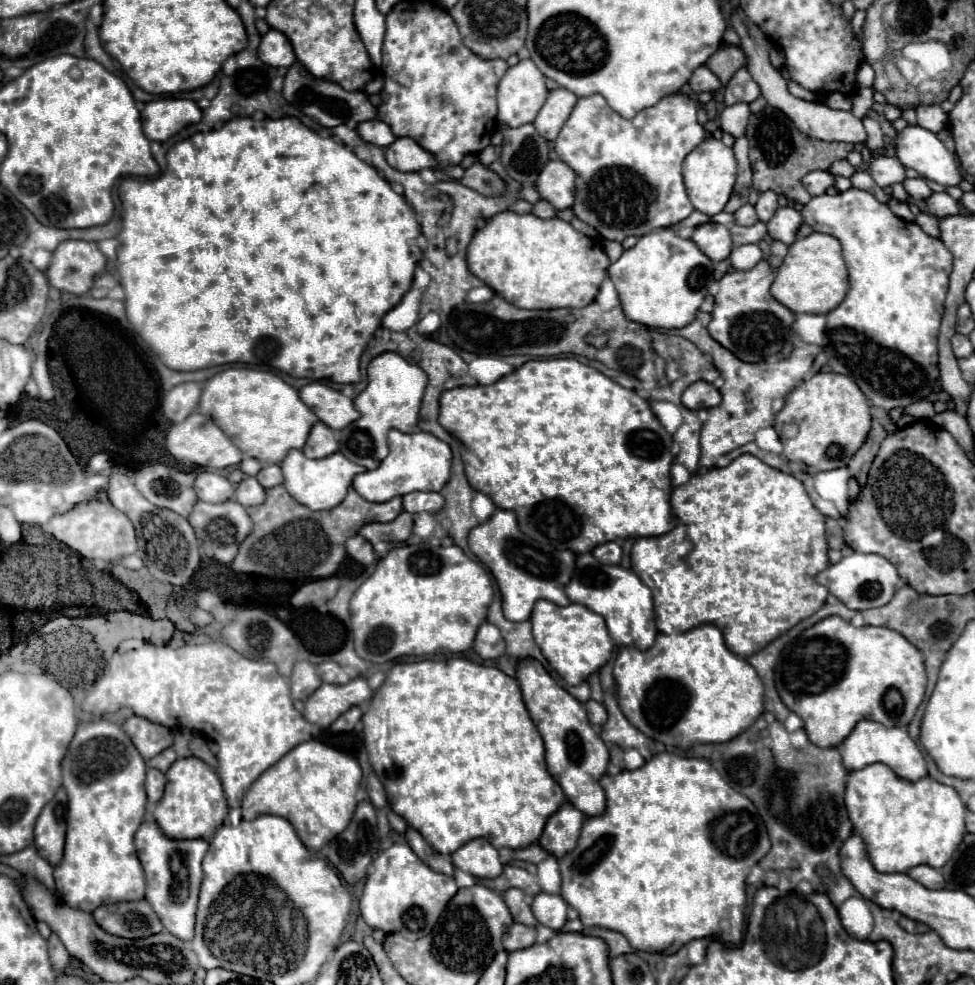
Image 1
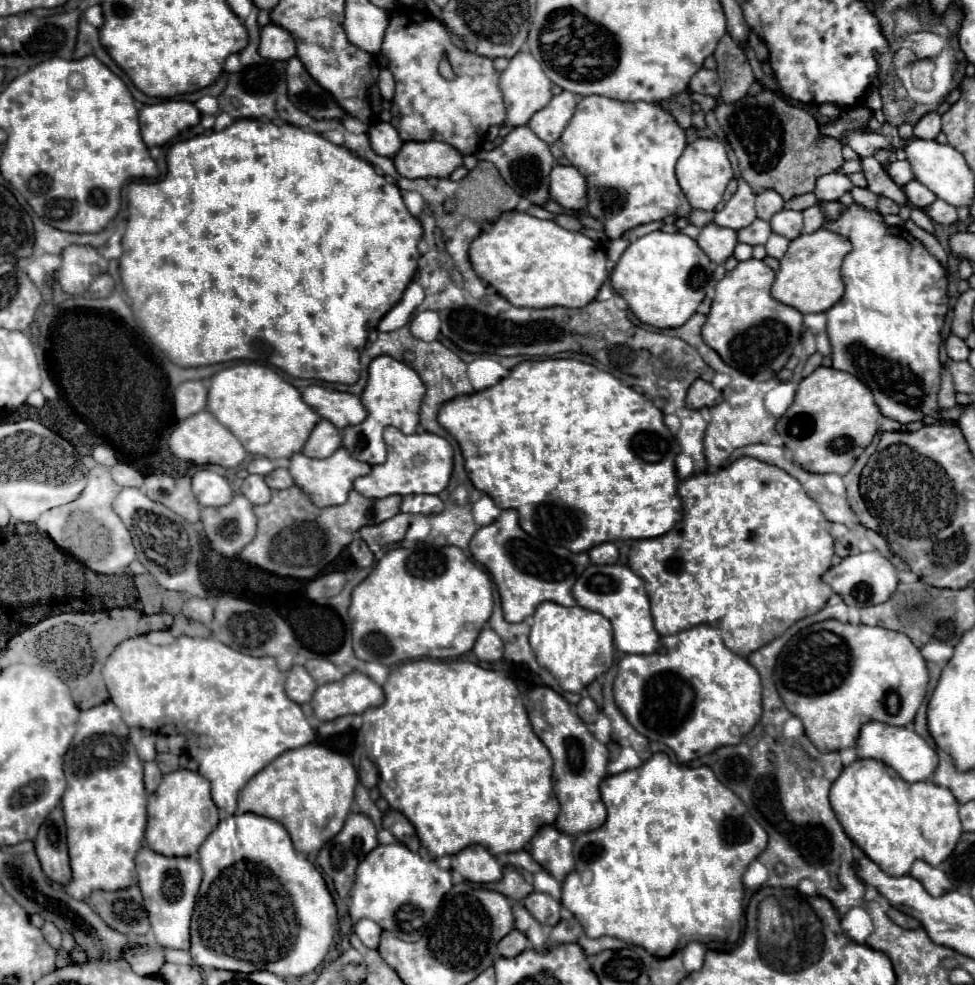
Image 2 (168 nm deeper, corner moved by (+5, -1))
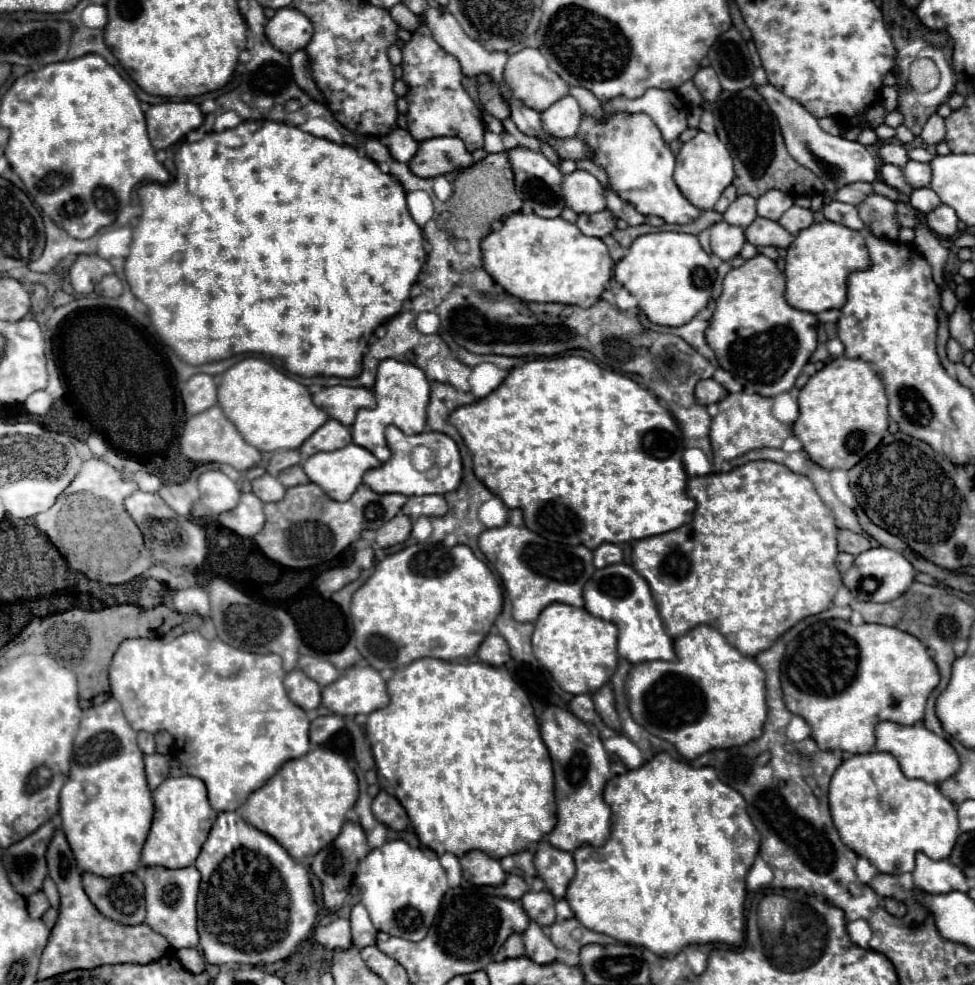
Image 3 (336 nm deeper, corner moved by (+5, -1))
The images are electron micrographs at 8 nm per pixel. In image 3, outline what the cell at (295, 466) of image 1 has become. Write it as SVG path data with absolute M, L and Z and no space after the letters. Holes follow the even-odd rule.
M349 444L345 448L333 450L333 452L317 452L313 456L307 458L307 462L303 464L303 470L307 472L307 476L311 478L311 482L319 484L325 494L337 502L345 502L353 496L353 492L357 490L357 486L363 482L363 474L371 468L381 466L383 462L377 460L369 450L357 446L357 444Z

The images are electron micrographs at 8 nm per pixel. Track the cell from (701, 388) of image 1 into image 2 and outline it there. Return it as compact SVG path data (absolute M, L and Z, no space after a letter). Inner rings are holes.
M695 380L695 382L691 384L691 388L687 390L685 404L687 404L687 408L699 410L699 408L705 408L705 406L715 406L715 404L719 404L721 400L723 400L721 392L715 390L709 382L705 382L705 380Z

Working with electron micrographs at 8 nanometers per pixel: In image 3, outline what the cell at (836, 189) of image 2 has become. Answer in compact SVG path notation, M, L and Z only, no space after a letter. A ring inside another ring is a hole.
M855 182L855 184L849 184L849 186L841 188L835 194L835 200L841 200L841 202L853 204L853 206L859 206L871 194L875 194L873 184L869 184L869 182Z

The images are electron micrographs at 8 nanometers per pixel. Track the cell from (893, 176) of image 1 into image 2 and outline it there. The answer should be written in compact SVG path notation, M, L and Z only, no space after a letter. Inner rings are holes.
M893 160L891 164L887 164L887 174L897 186L905 186L909 180L913 180L913 172L907 160Z

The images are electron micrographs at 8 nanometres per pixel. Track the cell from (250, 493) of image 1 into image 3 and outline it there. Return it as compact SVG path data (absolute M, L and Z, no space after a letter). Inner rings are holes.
M263 474L261 478L253 480L251 486L253 486L253 494L263 502L279 502L287 492L287 488L275 476L269 474Z

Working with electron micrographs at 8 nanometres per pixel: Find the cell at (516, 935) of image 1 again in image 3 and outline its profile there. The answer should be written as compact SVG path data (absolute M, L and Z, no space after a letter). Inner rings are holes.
M519 934L509 936L507 942L503 944L501 952L503 952L505 958L519 958L519 956L525 956L525 944L523 944L523 938L521 938Z

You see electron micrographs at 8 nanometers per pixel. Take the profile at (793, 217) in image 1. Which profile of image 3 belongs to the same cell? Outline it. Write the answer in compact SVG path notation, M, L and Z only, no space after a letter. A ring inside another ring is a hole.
M793 206L793 208L789 208L789 210L781 216L779 224L781 224L787 232L791 232L793 236L797 236L801 230L805 230L807 226L813 224L813 210L801 208L801 206Z

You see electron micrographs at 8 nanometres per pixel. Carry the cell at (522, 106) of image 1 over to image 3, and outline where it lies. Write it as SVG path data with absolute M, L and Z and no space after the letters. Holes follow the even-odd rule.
M523 48L509 56L505 80L527 106L543 112L569 94L569 84L557 76L537 48Z

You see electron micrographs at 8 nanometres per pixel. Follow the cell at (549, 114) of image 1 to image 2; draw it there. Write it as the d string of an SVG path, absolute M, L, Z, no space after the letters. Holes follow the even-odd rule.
M561 92L559 96L553 96L545 108L533 114L533 118L529 120L529 128L547 144L557 142L575 112L575 104L577 98L571 92Z

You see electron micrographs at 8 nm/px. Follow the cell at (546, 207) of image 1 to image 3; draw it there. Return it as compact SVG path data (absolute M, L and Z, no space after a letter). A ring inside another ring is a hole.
M609 210L595 212L595 214L579 214L577 226L585 236L603 238L615 230L615 218Z

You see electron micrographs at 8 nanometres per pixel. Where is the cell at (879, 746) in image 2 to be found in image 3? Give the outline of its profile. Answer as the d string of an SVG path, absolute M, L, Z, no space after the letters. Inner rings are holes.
M879 722L875 734L877 734L877 750L891 752L907 778L919 778L931 784L939 784L959 770L959 756L955 748L945 738L927 730L923 724L901 726L895 722Z

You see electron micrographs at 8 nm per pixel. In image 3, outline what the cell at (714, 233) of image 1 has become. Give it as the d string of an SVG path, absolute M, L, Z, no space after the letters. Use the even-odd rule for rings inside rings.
M717 222L711 226L711 250L721 260L733 260L739 256L745 244L745 230L731 226L727 222Z

